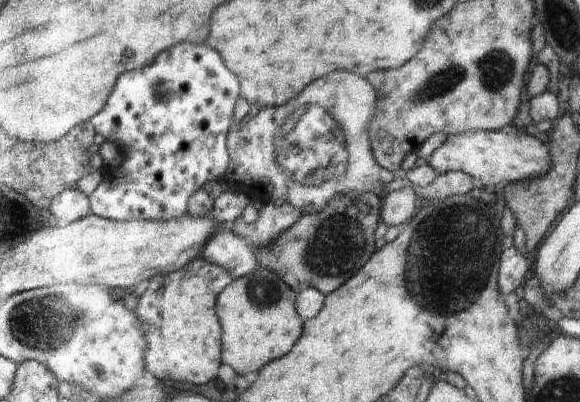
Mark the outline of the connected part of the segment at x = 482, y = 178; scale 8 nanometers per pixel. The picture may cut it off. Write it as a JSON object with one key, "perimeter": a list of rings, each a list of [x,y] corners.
{"perimeter":[[[470,131],[450,135],[432,152],[427,163],[436,174],[462,171],[478,178],[480,187],[490,189],[500,182],[528,181],[545,176],[552,169],[552,156],[545,138],[536,138],[526,132]]]}

